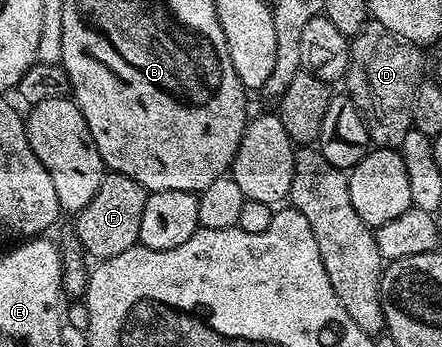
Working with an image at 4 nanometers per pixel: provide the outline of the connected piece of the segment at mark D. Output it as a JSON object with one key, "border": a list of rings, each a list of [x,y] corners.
{"border":[[[371,20],[350,39],[351,55],[345,75],[346,93],[361,112],[372,143],[385,150],[399,150],[413,128],[415,93],[424,81],[420,47],[398,38],[380,22]]]}

